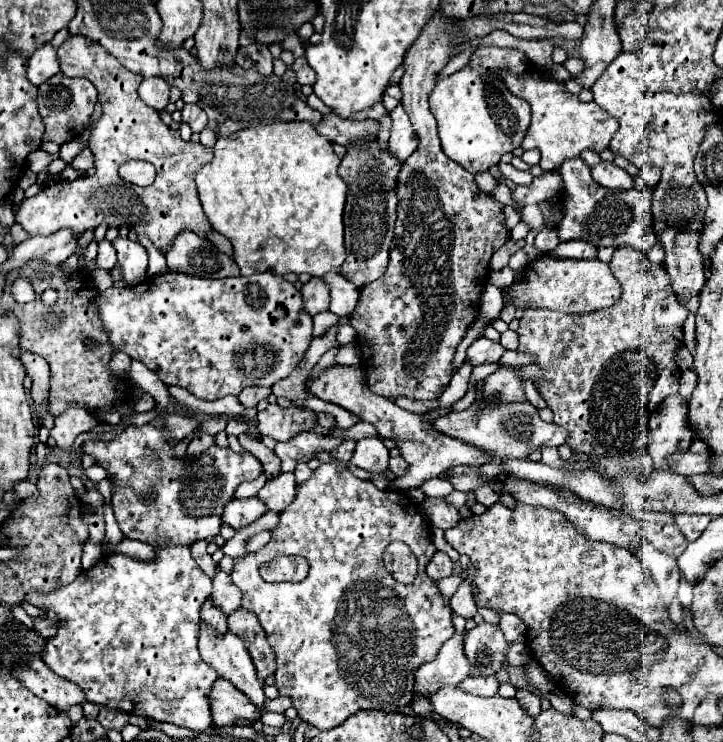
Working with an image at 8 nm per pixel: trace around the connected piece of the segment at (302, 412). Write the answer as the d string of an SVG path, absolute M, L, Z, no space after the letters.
M268 404L256 418L260 436L270 436L278 442L288 442L300 432L310 432L318 424L318 414L310 408L280 408L278 404Z

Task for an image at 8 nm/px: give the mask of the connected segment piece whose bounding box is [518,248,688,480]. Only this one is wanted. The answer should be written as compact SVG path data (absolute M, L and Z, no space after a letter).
M616 248L614 256L610 260L610 270L614 274L614 278L620 282L622 286L622 296L620 300L610 306L608 310L600 310L596 314L588 314L588 316L572 316L572 314L562 314L562 312L554 312L554 310L526 310L524 318L520 320L520 328L518 328L518 336L520 336L520 352L532 354L534 364L542 370L542 380L540 380L540 394L544 396L548 408L554 412L554 424L568 428L568 440L566 446L570 446L570 450L580 452L580 454L588 454L588 462L592 464L592 468L596 468L600 474L604 474L608 480L616 480L620 474L624 474L626 470L632 470L636 474L644 474L644 460L648 456L646 444L648 444L648 418L650 414L672 394L678 394L678 380L680 380L680 368L676 366L676 352L682 348L684 344L684 320L688 316L688 310L676 300L676 294L670 286L668 274L664 272L662 264L654 264L650 262L650 258L642 252L636 252L634 248Z

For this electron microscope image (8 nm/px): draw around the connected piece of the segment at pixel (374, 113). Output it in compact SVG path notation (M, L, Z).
M378 102L372 108L370 108L369 110L353 114L350 117L350 120L354 120L354 121L362 121L362 120L365 120L365 119L379 120L380 118L382 118L382 116L385 116L388 113L389 112L382 105L382 103Z

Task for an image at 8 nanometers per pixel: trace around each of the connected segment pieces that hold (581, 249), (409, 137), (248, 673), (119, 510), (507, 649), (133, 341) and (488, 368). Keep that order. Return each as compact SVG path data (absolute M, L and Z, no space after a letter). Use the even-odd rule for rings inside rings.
M568 240L568 242L560 242L554 250L552 256L558 258L596 258L596 248L592 248L592 244L584 244L582 240Z
M398 104L392 112L392 134L390 134L390 152L396 154L400 158L400 162L404 162L416 148L418 148L418 136L412 130L410 118L404 112L402 104Z
M200 620L198 648L206 664L210 664L220 678L230 680L258 708L264 706L264 686L258 682L256 668L244 648L244 642L236 634L226 632L224 636L216 636L216 632Z
M130 426L126 428L120 436L116 436L110 442L86 442L82 452L92 454L98 458L98 464L106 468L106 472L114 474L114 496L112 496L112 508L116 522L126 538L132 540L142 540L148 544L194 544L198 540L208 540L212 536L220 534L222 528L222 510L224 506L232 500L234 490L242 482L256 480L262 472L262 464L252 456L252 454L234 454L230 448L222 450L218 446L210 446L210 450L204 452L204 462L202 456L196 460L182 460L182 458L172 458L170 456L172 442L166 438L166 432L154 426ZM156 492L154 502L144 502L142 496L150 496Z
M482 622L464 634L464 656L468 656L468 662L472 664L470 676L496 674L502 666L502 660L508 660L508 664L512 666L524 666L530 662L530 652L524 642L506 642L500 626L494 626L488 622Z
M168 272L168 274L146 278L132 288L108 288L108 290L100 292L98 308L100 308L100 318L104 322L104 328L108 330L110 344L116 350L126 352L134 360L140 360L148 370L156 372L164 384L186 388L192 396L196 396L200 400L208 400L208 402L224 398L228 394L238 396L246 386L268 386L268 388L274 386L278 380L290 376L290 372L304 358L304 354L312 342L312 316L308 316L308 312L304 312L304 300L300 296L300 290L296 290L294 284L290 284L282 276L276 276L270 272L254 274L254 276L236 276L236 278L196 278L196 276L188 276L182 272Z
M497 363L483 364L474 367L470 375L467 391L471 388L475 388L479 380L482 380L490 374L494 373L498 368L499 365Z

